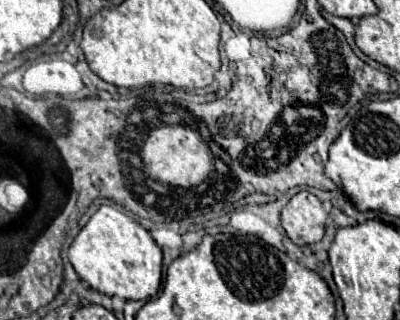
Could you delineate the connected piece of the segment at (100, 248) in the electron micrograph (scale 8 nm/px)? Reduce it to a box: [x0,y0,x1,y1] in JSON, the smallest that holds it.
[68,206,162,300]

